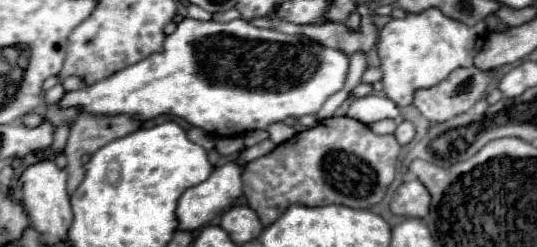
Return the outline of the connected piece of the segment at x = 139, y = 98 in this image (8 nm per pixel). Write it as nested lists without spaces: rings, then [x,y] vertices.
[[[187,17],[165,39],[161,53],[95,85],[65,93],[59,105],[81,105],[97,115],[127,113],[139,119],[177,115],[209,133],[227,135],[233,125],[255,131],[287,117],[315,115],[343,87],[347,71],[347,53],[309,37],[259,29],[245,19],[217,23]]]

